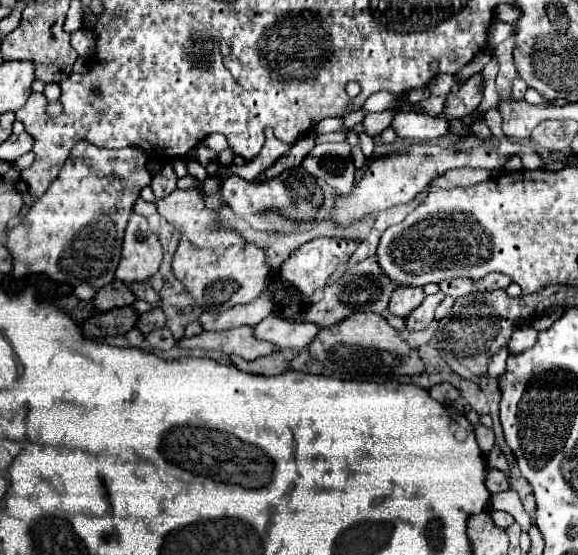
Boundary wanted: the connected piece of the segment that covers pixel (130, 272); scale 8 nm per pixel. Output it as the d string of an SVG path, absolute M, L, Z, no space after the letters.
M132 215L124 233L122 257L116 269L116 279L126 285L144 283L156 275L162 261L162 247L156 235L148 229L148 221Z

